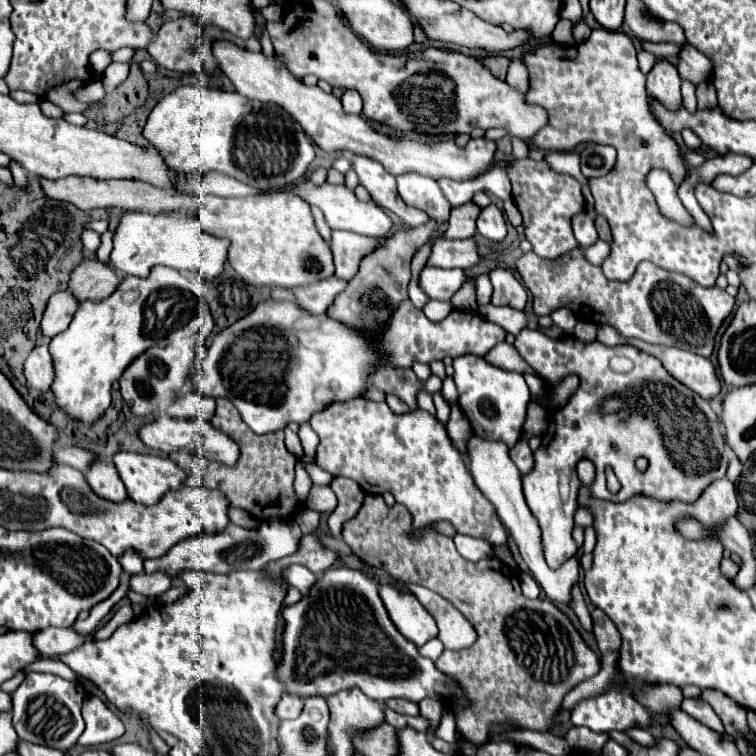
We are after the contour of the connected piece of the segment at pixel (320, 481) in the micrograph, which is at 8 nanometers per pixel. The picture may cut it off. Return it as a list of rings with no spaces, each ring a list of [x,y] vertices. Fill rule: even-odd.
[[[309,465],[309,467],[307,467],[307,473],[311,475],[311,479],[313,479],[315,485],[329,485],[331,479],[333,479],[331,475],[327,475],[327,473],[325,473],[323,469],[319,469],[317,465]]]

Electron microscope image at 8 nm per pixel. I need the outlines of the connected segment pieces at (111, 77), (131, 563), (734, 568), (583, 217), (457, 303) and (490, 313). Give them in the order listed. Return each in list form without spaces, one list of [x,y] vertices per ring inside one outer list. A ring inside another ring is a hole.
[[[111,63],[103,75],[101,75],[101,81],[103,81],[103,87],[107,91],[115,89],[117,85],[121,85],[125,79],[127,79],[127,73],[129,73],[129,63]]]
[[[127,551],[125,555],[121,555],[121,557],[119,557],[119,563],[123,565],[123,569],[131,571],[133,575],[143,573],[143,559],[141,559],[137,553],[133,553],[133,551]]]
[[[723,557],[720,563],[720,570],[725,577],[732,581],[739,571],[739,566],[731,558]]]
[[[591,207],[585,213],[573,217],[573,233],[581,247],[591,247],[599,239],[595,225],[593,225],[593,217],[595,217],[595,209],[591,209]]]
[[[465,283],[465,285],[455,293],[455,297],[451,299],[451,305],[453,305],[455,309],[475,311],[475,309],[477,309],[477,299],[475,299],[475,289],[473,289],[473,285]]]
[[[487,303],[487,305],[479,305],[477,313],[483,319],[501,325],[505,331],[509,331],[513,335],[517,335],[525,327],[525,313],[511,309],[511,307],[495,307],[495,305]]]

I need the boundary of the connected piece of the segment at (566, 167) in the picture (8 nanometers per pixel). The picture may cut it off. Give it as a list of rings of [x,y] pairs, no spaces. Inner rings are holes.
[[[575,151],[569,153],[547,153],[547,163],[557,169],[559,173],[567,173],[571,177],[575,177],[581,183],[587,183],[587,177],[583,177],[581,169],[579,169],[579,155]]]

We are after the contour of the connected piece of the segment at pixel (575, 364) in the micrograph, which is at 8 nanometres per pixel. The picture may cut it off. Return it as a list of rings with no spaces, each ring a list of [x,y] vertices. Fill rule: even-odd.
[[[523,329],[523,333],[515,337],[515,347],[503,341],[485,355],[485,361],[505,371],[515,371],[521,375],[529,373],[541,381],[547,379],[555,383],[545,383],[547,401],[551,409],[565,405],[551,415],[541,447],[533,453],[535,465],[527,475],[523,475],[525,501],[539,521],[543,557],[551,569],[563,565],[563,561],[577,553],[577,545],[571,537],[579,493],[579,489],[573,489],[573,473],[581,459],[589,459],[597,467],[597,479],[591,485],[593,495],[597,499],[611,501],[627,501],[635,495],[645,495],[655,501],[691,503],[699,499],[709,483],[723,477],[727,471],[729,449],[719,433],[719,419],[715,411],[705,399],[673,379],[663,369],[661,361],[651,355],[639,355],[639,351],[631,347],[607,349],[599,341],[585,343],[573,335],[553,341],[539,331]],[[607,399],[617,399],[621,405],[641,405],[641,411],[621,407],[617,413],[603,413],[601,405]],[[637,457],[651,457],[647,471],[641,473],[635,467]],[[607,467],[611,467],[621,481],[621,491],[615,495],[607,489]]]

